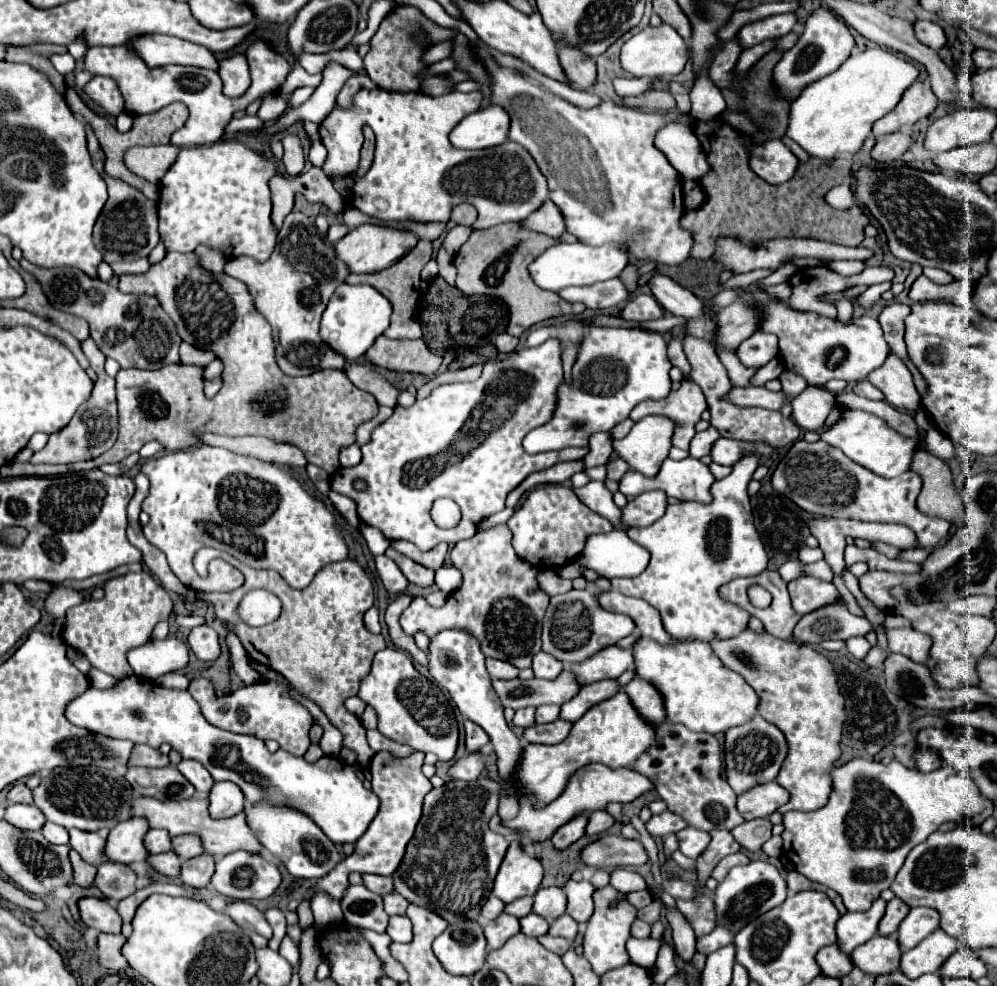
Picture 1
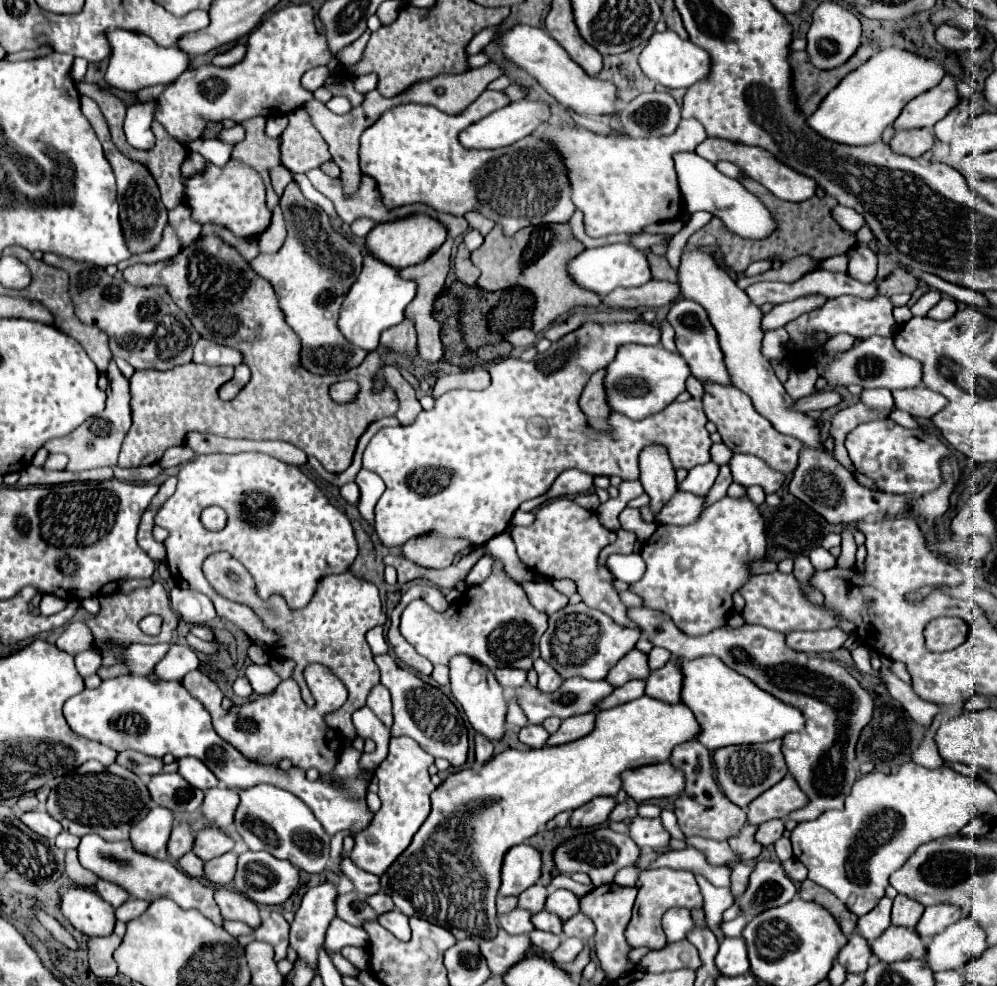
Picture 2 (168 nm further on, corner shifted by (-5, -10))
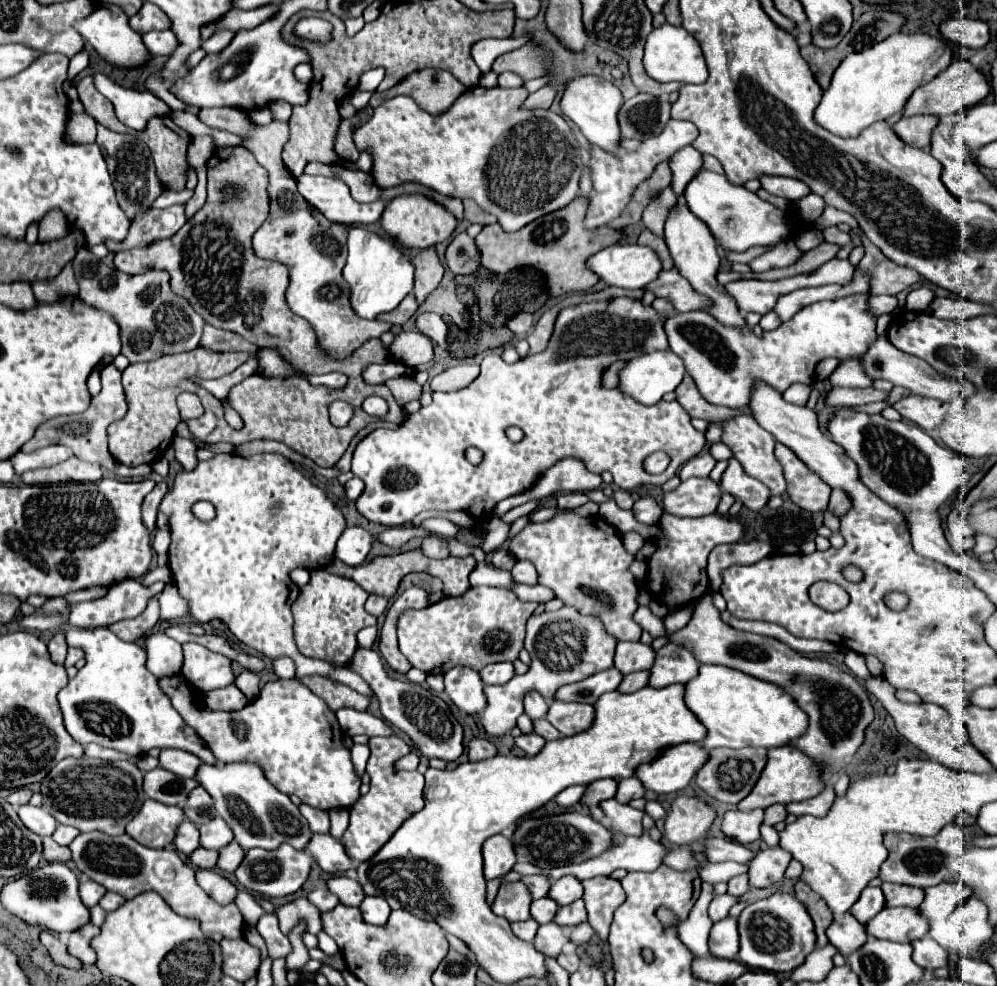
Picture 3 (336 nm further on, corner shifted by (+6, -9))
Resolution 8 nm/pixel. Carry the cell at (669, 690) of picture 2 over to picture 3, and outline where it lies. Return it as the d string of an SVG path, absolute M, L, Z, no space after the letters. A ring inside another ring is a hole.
M665 643L657 651L655 665L651 667L651 687L667 687L673 683L687 683L699 671L701 663L697 657L677 643Z

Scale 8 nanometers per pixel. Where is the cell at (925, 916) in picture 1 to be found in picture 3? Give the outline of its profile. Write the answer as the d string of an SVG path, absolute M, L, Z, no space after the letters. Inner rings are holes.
M939 883L937 887L929 887L925 901L921 903L921 913L931 921L949 915L959 903L963 903L971 895L971 889L965 883Z

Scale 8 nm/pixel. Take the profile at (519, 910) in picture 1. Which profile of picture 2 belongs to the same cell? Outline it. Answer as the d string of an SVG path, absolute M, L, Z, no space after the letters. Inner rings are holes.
M536 884L536 886L528 888L526 892L522 892L522 894L518 896L518 908L530 910L532 914L534 914L534 912L540 912L540 910L544 910L546 894L548 894L548 890L546 890L544 886Z

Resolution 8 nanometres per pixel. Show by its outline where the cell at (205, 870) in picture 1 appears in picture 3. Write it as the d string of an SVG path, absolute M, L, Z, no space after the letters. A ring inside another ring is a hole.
M231 841L227 847L221 849L221 857L217 861L217 867L223 871L235 871L241 865L241 859L245 857L243 847L237 841Z

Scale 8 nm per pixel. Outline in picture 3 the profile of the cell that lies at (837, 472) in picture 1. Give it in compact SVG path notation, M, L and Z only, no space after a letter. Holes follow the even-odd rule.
M777 443L775 457L783 467L783 475L787 481L787 493L793 503L797 503L805 511L825 511L829 505L831 489L813 473L809 471L789 447Z

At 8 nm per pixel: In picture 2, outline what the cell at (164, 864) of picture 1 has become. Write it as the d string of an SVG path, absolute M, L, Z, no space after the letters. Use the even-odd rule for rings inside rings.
M188 852L188 854L184 854L178 862L178 868L180 870L184 870L184 874L188 874L188 876L194 876L194 878L202 878L202 866L204 866L204 862L198 858L198 856L194 856L192 852Z

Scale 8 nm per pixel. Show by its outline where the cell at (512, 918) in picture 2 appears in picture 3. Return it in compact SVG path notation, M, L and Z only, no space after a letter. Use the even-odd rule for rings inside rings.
M501 883L497 897L491 905L491 911L499 917L505 917L509 923L513 921L525 921L531 919L529 905L531 905L531 893L525 883Z

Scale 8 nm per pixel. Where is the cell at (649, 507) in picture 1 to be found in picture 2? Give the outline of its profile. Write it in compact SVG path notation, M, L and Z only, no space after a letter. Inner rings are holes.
M676 492L656 514L658 524L692 524L702 512L704 498L698 498L690 492Z

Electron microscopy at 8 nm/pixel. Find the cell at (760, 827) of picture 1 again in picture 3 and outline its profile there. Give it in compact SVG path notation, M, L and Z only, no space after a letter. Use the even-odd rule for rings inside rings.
M781 803L769 805L765 809L765 823L767 825L777 825L779 821L785 821L785 817L787 817L787 811L785 811L785 805L781 805Z

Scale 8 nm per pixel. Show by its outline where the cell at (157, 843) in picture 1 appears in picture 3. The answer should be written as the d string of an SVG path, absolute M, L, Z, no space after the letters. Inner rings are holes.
M185 819L185 821L179 825L177 837L175 837L175 841L173 841L175 849L181 851L183 855L189 855L189 853L193 853L193 851L199 847L199 843L201 843L199 829L197 829L189 819Z

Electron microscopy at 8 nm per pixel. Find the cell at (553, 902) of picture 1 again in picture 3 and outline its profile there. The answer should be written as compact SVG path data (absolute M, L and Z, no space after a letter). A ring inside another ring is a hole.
M565 875L557 881L553 881L551 885L551 891L549 891L549 897L557 899L559 905L567 905L567 903L573 903L575 899L579 899L583 895L583 885L577 877L573 875Z

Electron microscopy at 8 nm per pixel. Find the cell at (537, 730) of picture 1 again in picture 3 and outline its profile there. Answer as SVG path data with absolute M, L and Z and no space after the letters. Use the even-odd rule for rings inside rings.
M553 701L547 713L547 721L561 731L561 735L581 733L591 727L595 719L595 707L587 703Z

